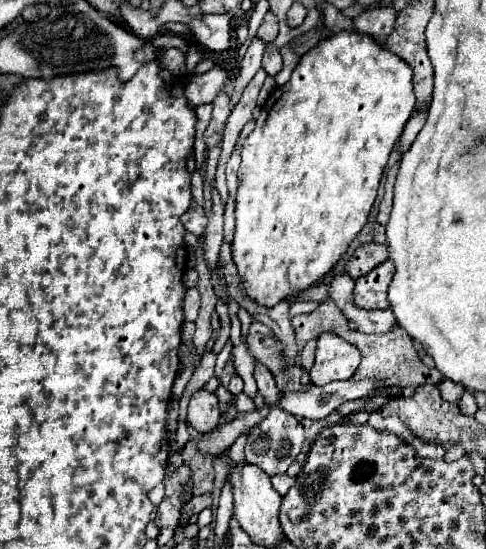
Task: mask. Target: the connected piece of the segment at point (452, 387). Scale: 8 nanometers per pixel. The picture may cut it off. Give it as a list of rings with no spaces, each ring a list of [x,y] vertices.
[[[442,380],[442,382],[438,384],[438,388],[440,388],[442,398],[444,398],[446,402],[458,402],[460,396],[464,394],[464,386],[460,386],[460,384],[452,382],[452,380]]]

